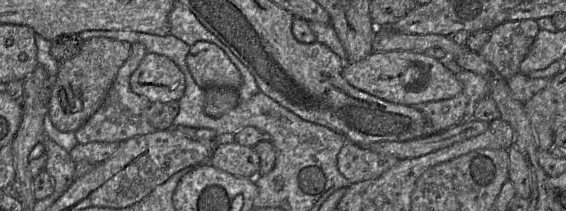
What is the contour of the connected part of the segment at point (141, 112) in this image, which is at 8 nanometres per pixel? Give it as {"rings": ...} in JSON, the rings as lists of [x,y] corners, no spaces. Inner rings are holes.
{"rings":[[[141,43],[131,44],[131,52],[120,67],[107,95],[98,110],[75,133],[78,144],[90,142],[123,142],[130,138],[149,134],[155,131],[148,122],[147,110],[150,102],[130,88],[130,76],[137,69],[147,50]]]}

